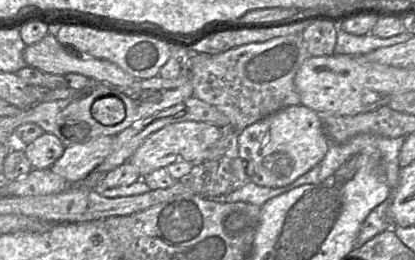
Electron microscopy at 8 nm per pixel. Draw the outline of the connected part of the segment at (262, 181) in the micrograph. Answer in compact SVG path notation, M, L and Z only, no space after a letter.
M301 104L284 107L238 133L238 153L246 174L250 181L264 187L283 187L294 182L324 158L329 145L319 114Z

